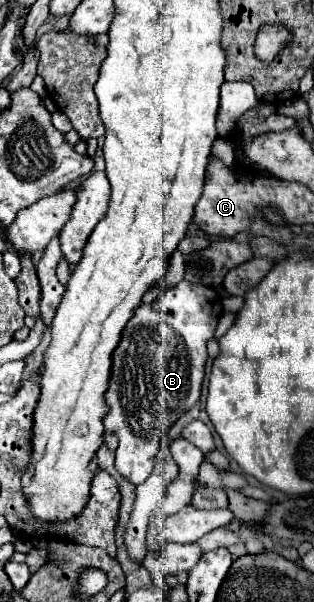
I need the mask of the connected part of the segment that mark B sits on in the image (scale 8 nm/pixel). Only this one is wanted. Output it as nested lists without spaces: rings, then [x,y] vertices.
[[[182,280],[180,284],[168,288],[152,304],[142,304],[130,318],[122,332],[122,340],[112,354],[112,376],[110,388],[106,392],[106,402],[110,412],[104,418],[104,428],[118,436],[116,448],[116,470],[130,482],[144,482],[156,464],[156,454],[160,448],[160,438],[166,426],[174,424],[188,408],[192,408],[200,398],[200,386],[206,366],[206,342],[214,336],[218,318],[222,316],[222,298],[210,286],[200,286]]]

